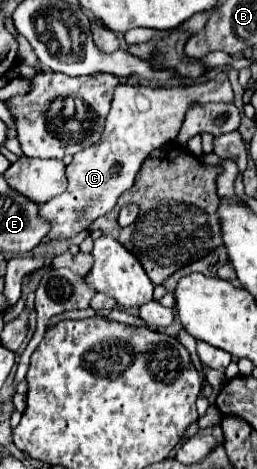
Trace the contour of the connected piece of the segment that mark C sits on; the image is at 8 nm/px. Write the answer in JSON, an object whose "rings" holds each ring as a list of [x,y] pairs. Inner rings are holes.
{"rings":[[[218,73],[212,81],[186,87],[132,87],[124,83],[118,85],[100,143],[74,155],[72,163],[66,167],[68,189],[40,207],[42,217],[52,223],[52,229],[44,243],[74,237],[94,219],[112,211],[118,197],[134,185],[134,177],[140,171],[142,161],[154,149],[160,149],[164,143],[176,139],[190,107],[206,105],[212,101],[232,103],[232,97],[234,95],[226,73]]]}

